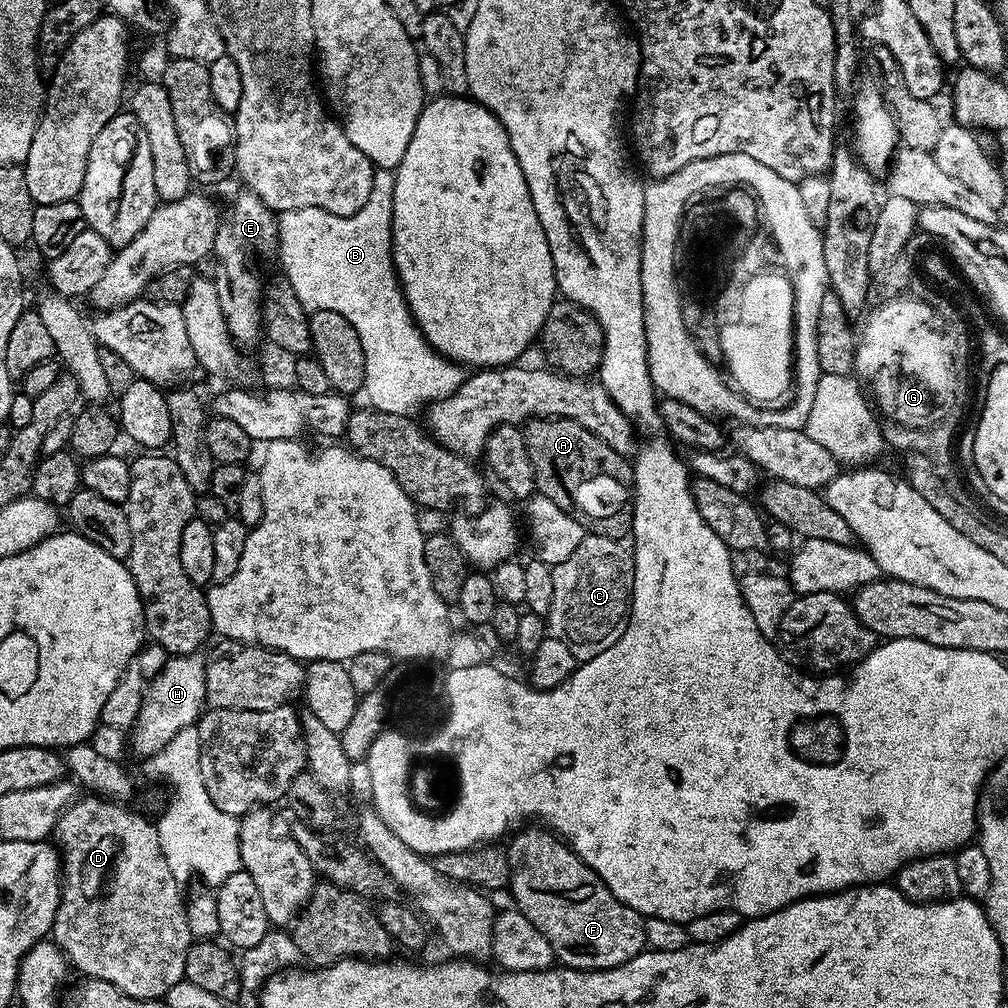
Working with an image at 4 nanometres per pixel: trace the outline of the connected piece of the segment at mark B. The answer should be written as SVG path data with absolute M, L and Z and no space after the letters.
M376 168L374 186L370 198L358 214L339 216L317 208L303 208L279 213L278 257L282 275L294 286L298 302L302 302L305 312L311 314L318 310L334 310L342 314L346 322L354 326L366 354L366 378L363 395L368 395L367 403L386 414L412 416L433 400L441 400L454 394L462 386L466 375L465 369L455 360L440 355L431 348L420 333L408 303L404 301L404 291L400 289L400 280L396 277L396 267L392 261L392 214L394 212L395 171Z

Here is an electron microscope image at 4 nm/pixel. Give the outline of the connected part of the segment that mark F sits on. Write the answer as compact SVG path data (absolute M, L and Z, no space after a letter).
M521 827L516 837L506 844L508 850L508 886L507 891L512 892L511 903L530 922L546 942L550 942L552 953L557 961L565 968L577 968L592 972L595 968L613 968L622 966L622 962L630 962L639 952L646 948L645 917L634 911L626 902L614 898L614 894L606 886L582 858L561 840L559 835L553 834L547 827L524 828Z

